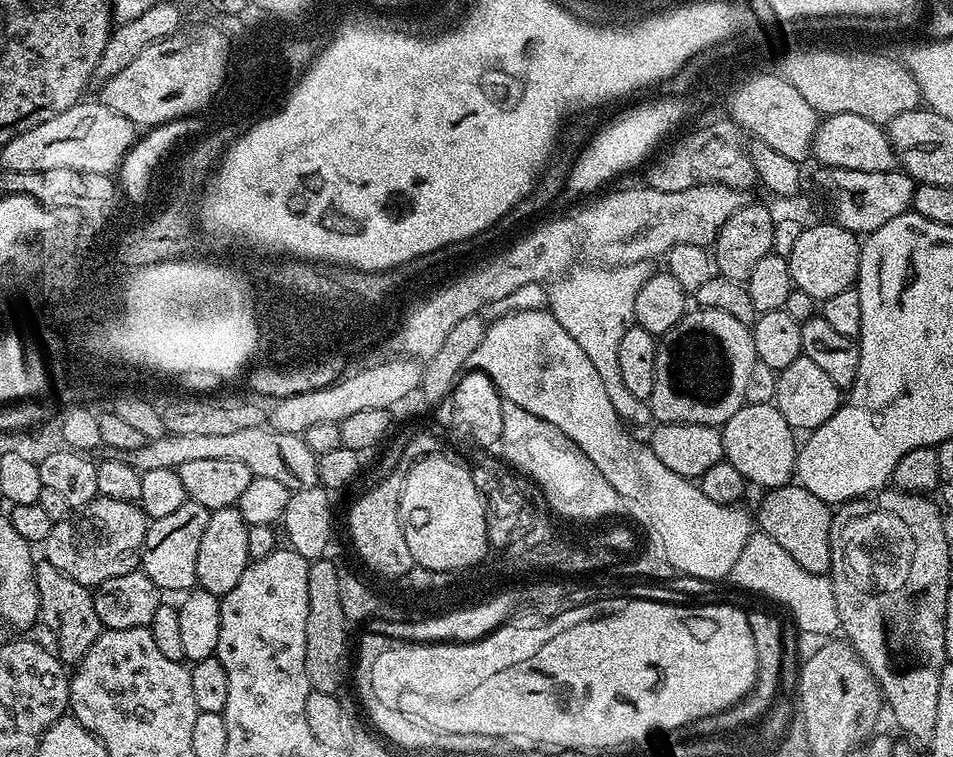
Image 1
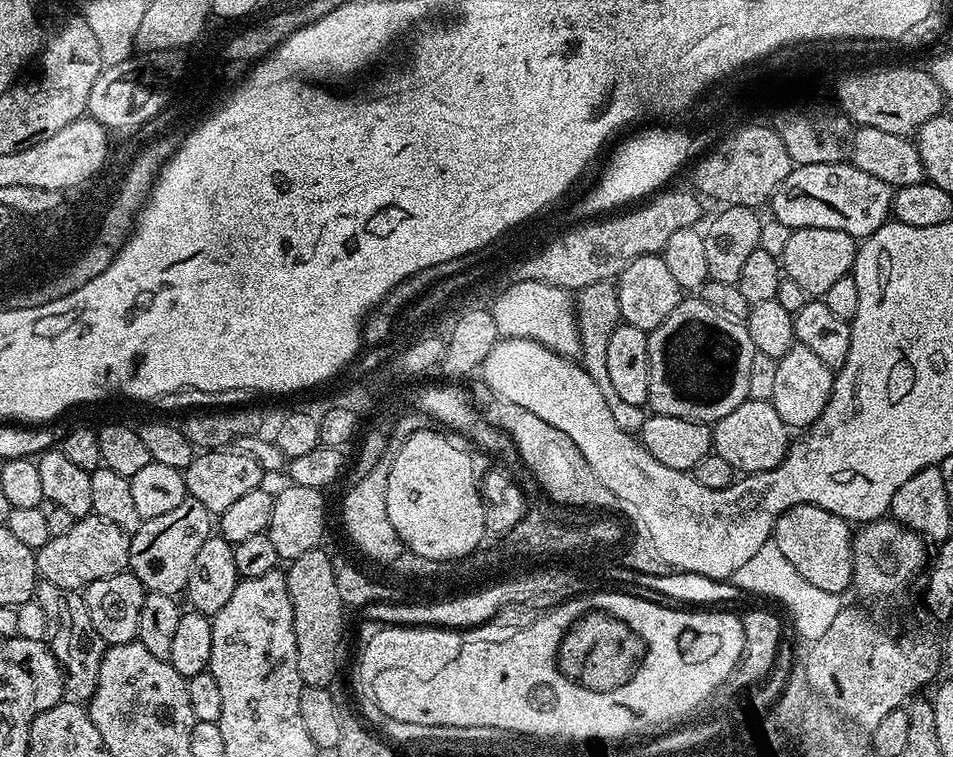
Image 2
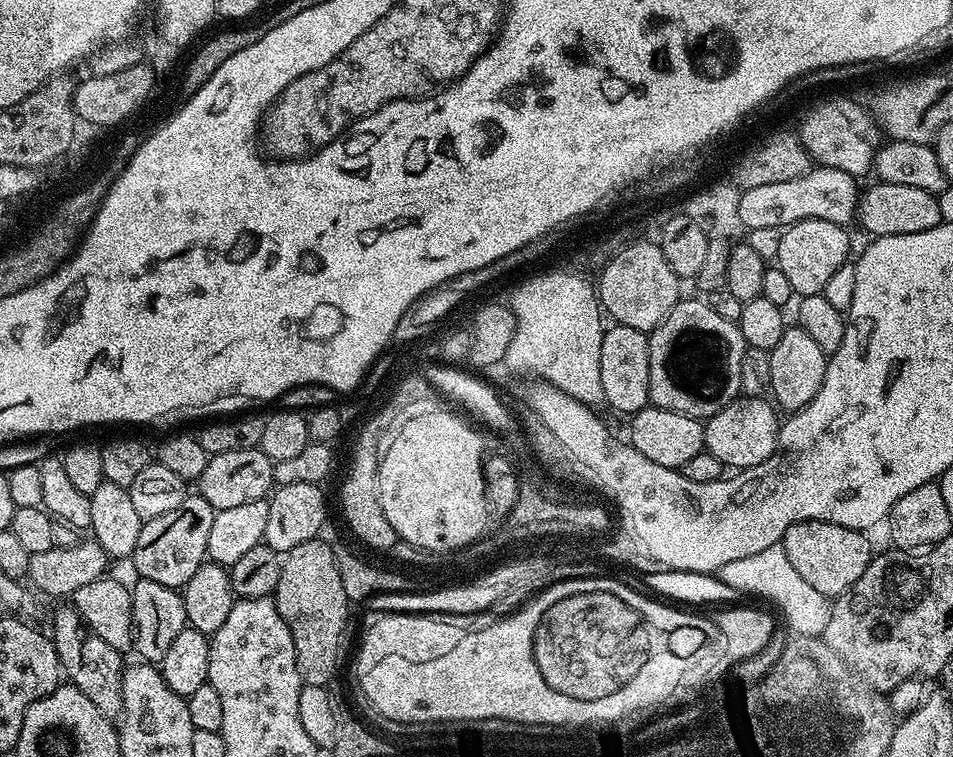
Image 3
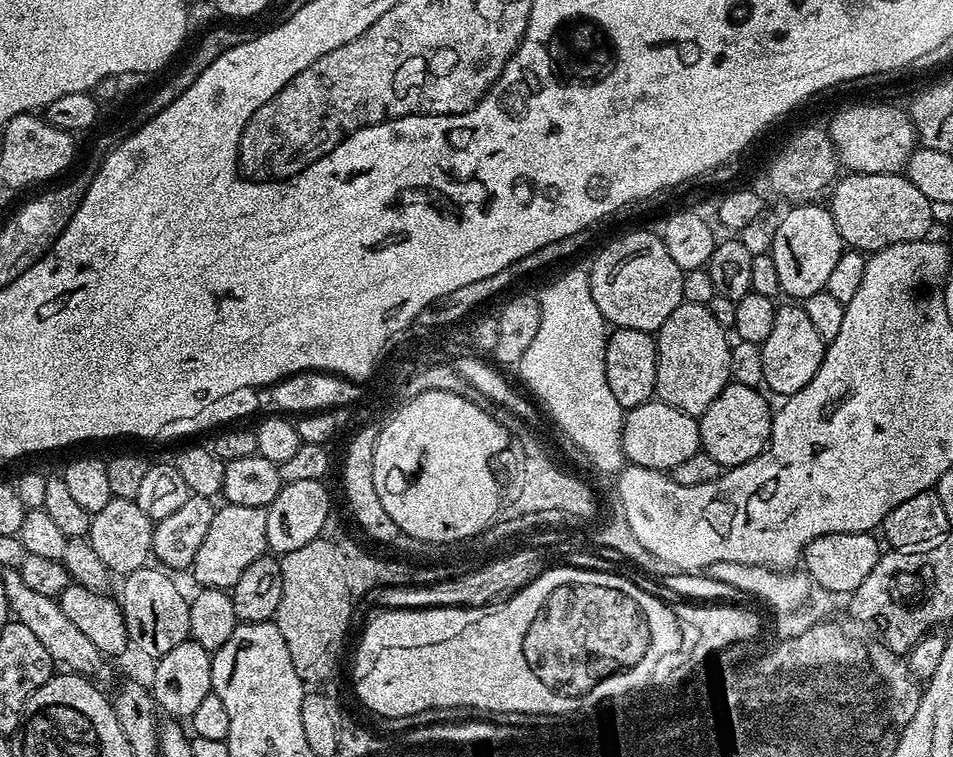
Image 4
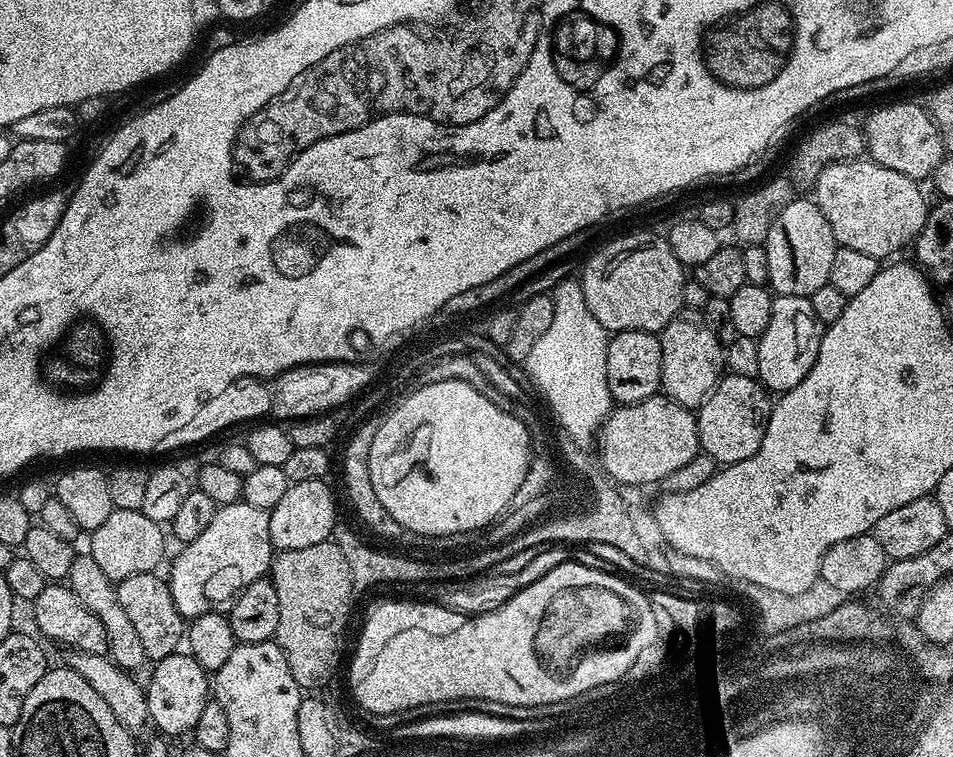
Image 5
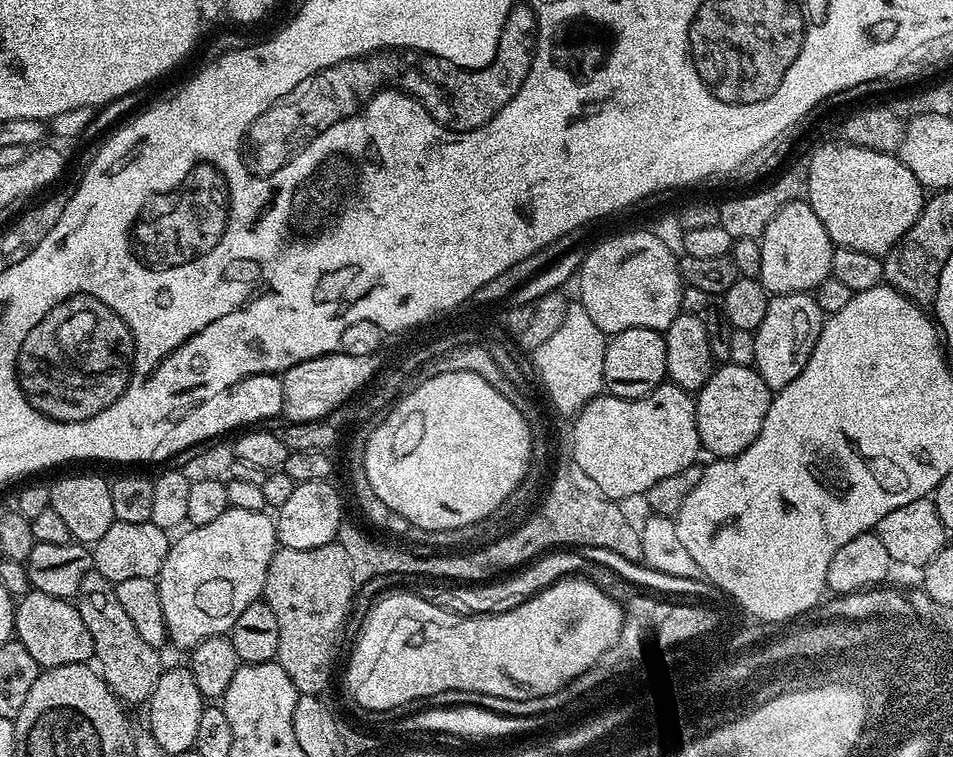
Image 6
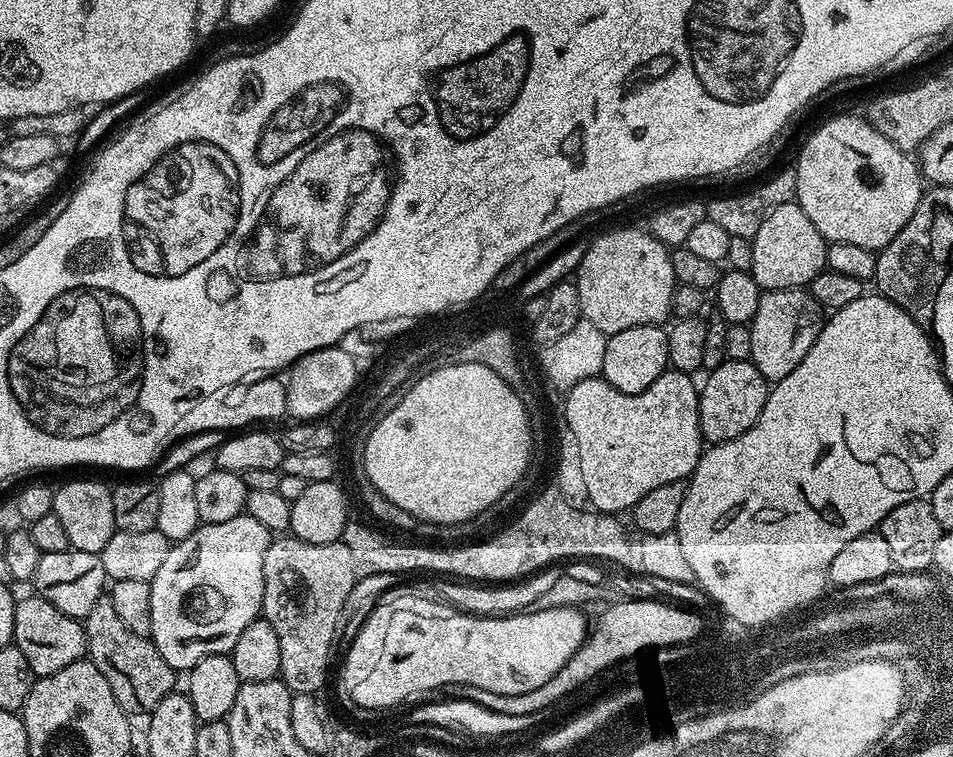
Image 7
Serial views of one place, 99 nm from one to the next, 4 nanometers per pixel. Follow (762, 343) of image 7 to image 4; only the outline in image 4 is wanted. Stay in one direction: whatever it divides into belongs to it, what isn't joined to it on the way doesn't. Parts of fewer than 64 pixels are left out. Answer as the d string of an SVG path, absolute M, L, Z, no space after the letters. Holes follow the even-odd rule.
M796 302L784 303L788 304L781 303L777 307L774 314L774 326L766 337L766 342L760 345L762 374L764 375L763 387L769 393L777 392L780 398L793 396L795 392L802 390L802 386L806 386L806 382L810 382L810 378L814 378L814 374L818 374L818 366L822 366L822 358L826 347L826 341L818 334L818 329L810 323L810 318L804 307Z

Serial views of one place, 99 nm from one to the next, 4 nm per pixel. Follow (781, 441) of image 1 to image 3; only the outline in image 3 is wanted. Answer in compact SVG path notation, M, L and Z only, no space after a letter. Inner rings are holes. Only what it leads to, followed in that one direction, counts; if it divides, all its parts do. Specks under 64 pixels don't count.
M743 394L737 396L734 402L718 410L718 414L708 417L704 424L705 449L714 454L714 458L718 458L718 462L722 462L728 470L749 468L758 466L758 462L766 462L766 458L774 454L780 437L782 420L776 417L775 411L777 409L767 399Z

